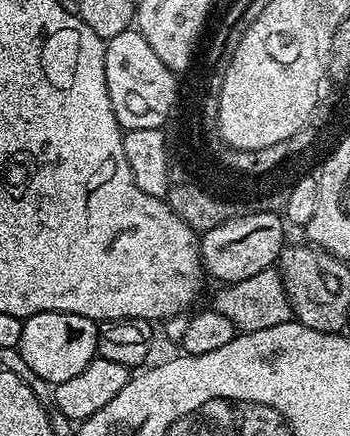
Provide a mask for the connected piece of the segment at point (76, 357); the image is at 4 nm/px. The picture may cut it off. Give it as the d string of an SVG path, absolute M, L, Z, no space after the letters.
M36 313L23 320L23 335L19 339L16 352L21 353L21 361L41 381L50 381L50 386L72 379L97 356L98 322L83 315L70 313Z

